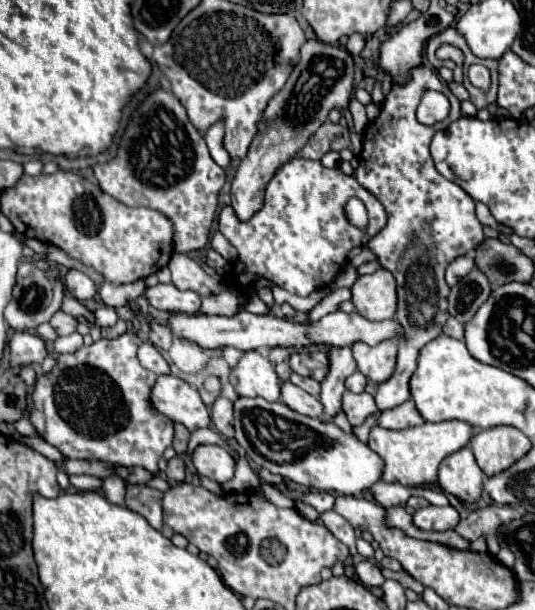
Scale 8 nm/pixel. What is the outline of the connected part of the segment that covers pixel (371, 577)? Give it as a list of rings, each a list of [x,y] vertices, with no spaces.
[[[362,559],[356,563],[356,573],[360,577],[360,581],[364,585],[382,585],[384,583],[384,575],[380,571],[380,565],[376,561],[370,561],[370,559]]]

